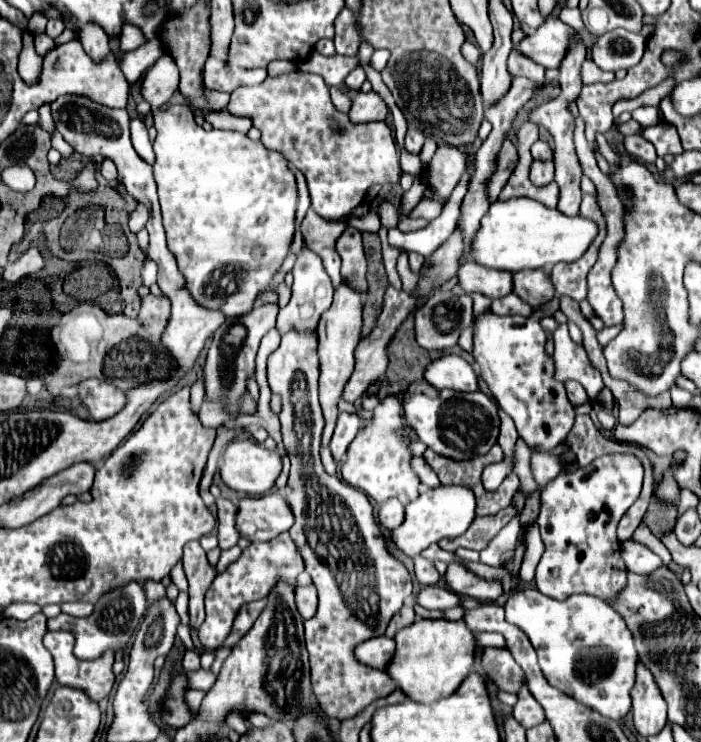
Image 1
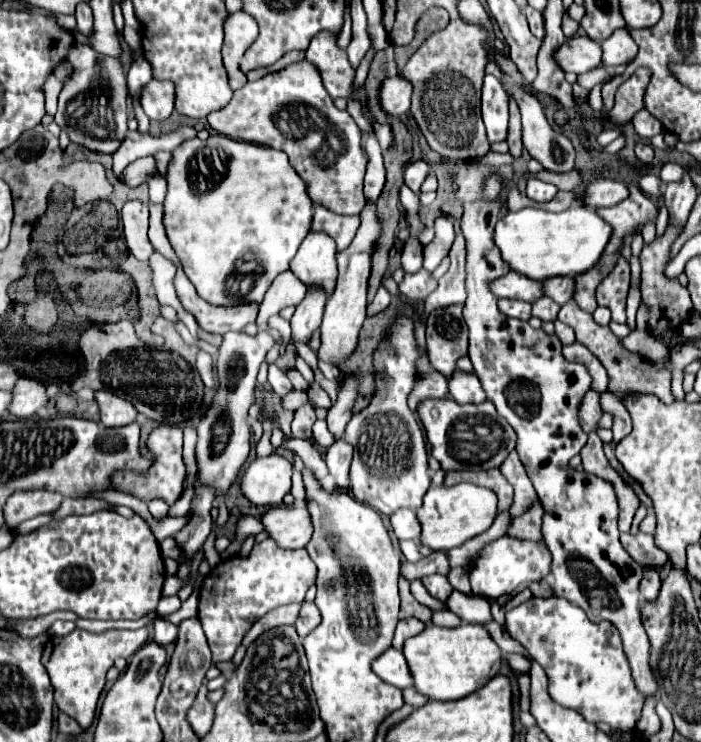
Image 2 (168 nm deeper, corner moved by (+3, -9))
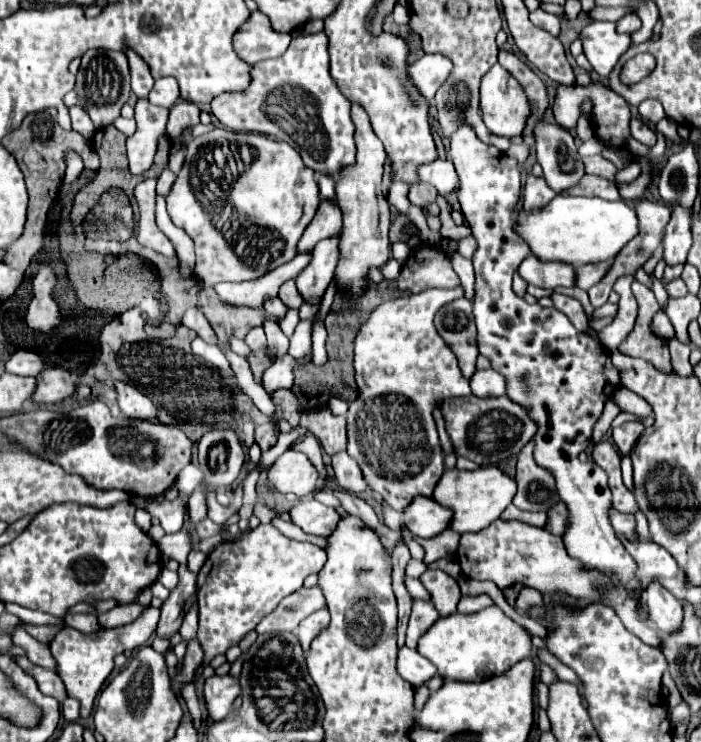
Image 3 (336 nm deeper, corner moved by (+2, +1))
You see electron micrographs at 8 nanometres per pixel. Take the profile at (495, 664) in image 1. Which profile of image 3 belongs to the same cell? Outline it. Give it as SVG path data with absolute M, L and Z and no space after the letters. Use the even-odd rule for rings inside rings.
M539 680L536 681L535 688L537 688L537 702L540 704L540 708L542 708L542 710L546 710L549 702L549 688Z

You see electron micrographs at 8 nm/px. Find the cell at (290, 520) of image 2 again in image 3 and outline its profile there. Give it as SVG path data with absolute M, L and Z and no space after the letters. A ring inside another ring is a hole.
M312 496L302 498L290 510L290 514L292 514L294 524L298 524L304 532L316 534L316 536L330 536L342 518L334 508L320 504Z

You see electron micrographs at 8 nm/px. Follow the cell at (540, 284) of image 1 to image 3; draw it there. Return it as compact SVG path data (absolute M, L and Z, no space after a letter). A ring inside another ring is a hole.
M608 260L608 262L598 262L598 264L586 264L586 266L580 266L578 268L578 288L582 288L582 290L588 290L588 288L592 288L594 284L598 284L604 276L606 276L606 272L610 270L610 266L612 266L612 262Z

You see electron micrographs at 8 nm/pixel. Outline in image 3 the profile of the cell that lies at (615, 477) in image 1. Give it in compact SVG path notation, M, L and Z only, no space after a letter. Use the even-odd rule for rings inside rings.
M462 124L450 136L450 142L450 160L460 178L456 196L478 240L478 252L474 254L474 316L480 354L488 356L492 368L506 376L508 398L528 406L530 416L538 420L534 458L554 472L558 494L570 510L568 528L564 532L566 550L584 566L608 572L616 584L630 586L636 568L608 518L612 494L606 472L596 464L582 464L578 458L592 440L592 428L602 416L604 402L620 388L620 370L612 364L610 352L588 332L576 330L566 314L556 308L528 304L512 292L508 274L514 274L520 262L532 252L514 230L516 204L522 190L518 162L498 152L494 146L482 144L468 124Z

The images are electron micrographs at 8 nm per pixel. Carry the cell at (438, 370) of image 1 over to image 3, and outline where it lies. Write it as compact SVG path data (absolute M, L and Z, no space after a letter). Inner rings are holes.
M492 368L490 370L478 370L470 378L470 386L478 398L492 398L492 396L504 396L506 394L506 378Z

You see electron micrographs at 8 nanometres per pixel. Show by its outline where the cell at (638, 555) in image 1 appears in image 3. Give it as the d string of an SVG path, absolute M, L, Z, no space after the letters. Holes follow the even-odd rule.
M650 584L650 588L644 592L644 602L650 620L662 636L670 636L682 628L684 608L670 592L666 592L666 588L660 584Z

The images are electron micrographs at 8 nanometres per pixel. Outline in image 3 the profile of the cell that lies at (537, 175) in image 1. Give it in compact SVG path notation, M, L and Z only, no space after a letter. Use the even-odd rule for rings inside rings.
M532 174L528 176L526 186L524 186L524 208L526 210L544 208L554 196L556 196L554 190L546 184L544 178L534 178Z

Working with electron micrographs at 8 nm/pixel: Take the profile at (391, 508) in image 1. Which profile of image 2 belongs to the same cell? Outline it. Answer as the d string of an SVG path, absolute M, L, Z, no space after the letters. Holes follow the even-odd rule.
M397 510L393 516L391 516L391 526L393 526L393 532L399 540L413 540L417 542L417 534L421 532L421 526L417 526L417 516L413 510Z

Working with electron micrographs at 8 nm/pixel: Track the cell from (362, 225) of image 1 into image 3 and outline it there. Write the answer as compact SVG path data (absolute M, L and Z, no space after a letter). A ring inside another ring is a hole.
M438 196L436 203L441 209L439 217L441 219L442 226L440 228L440 233L443 238L449 238L456 240L456 244L458 239L466 236L470 236L472 234L469 226L462 225L458 226L454 223L451 214L452 206L441 196Z

